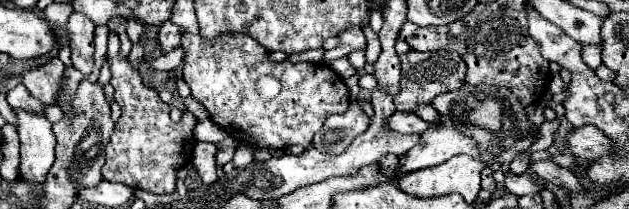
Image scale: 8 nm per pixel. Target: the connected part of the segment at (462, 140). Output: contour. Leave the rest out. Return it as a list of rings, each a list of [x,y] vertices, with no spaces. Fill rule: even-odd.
[[[432,126],[422,134],[422,140],[414,148],[410,148],[410,152],[406,152],[406,156],[402,158],[400,174],[442,164],[458,154],[468,154],[472,158],[478,158],[480,150],[476,140],[462,134],[454,126],[452,128]]]

